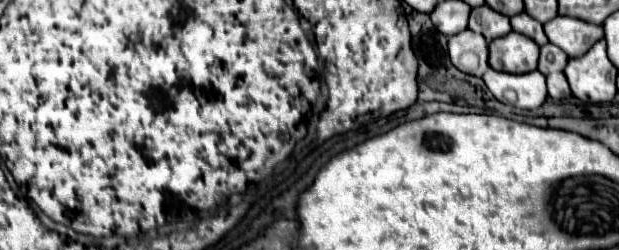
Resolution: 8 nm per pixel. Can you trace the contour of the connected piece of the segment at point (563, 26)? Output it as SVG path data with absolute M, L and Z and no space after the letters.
M557 16L545 24L545 34L549 42L559 46L569 58L577 58L603 38L603 26L595 26L567 16Z

